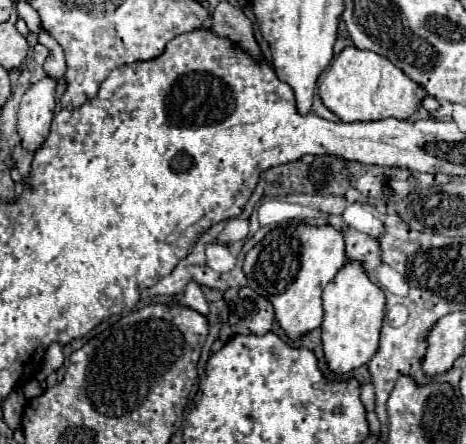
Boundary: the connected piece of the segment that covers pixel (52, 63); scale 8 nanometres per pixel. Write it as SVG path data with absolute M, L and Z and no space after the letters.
M39 33L39 43L43 43L45 47L49 47L49 57L43 63L43 69L49 77L61 79L65 73L65 53L61 49L61 45L49 35L49 33Z

